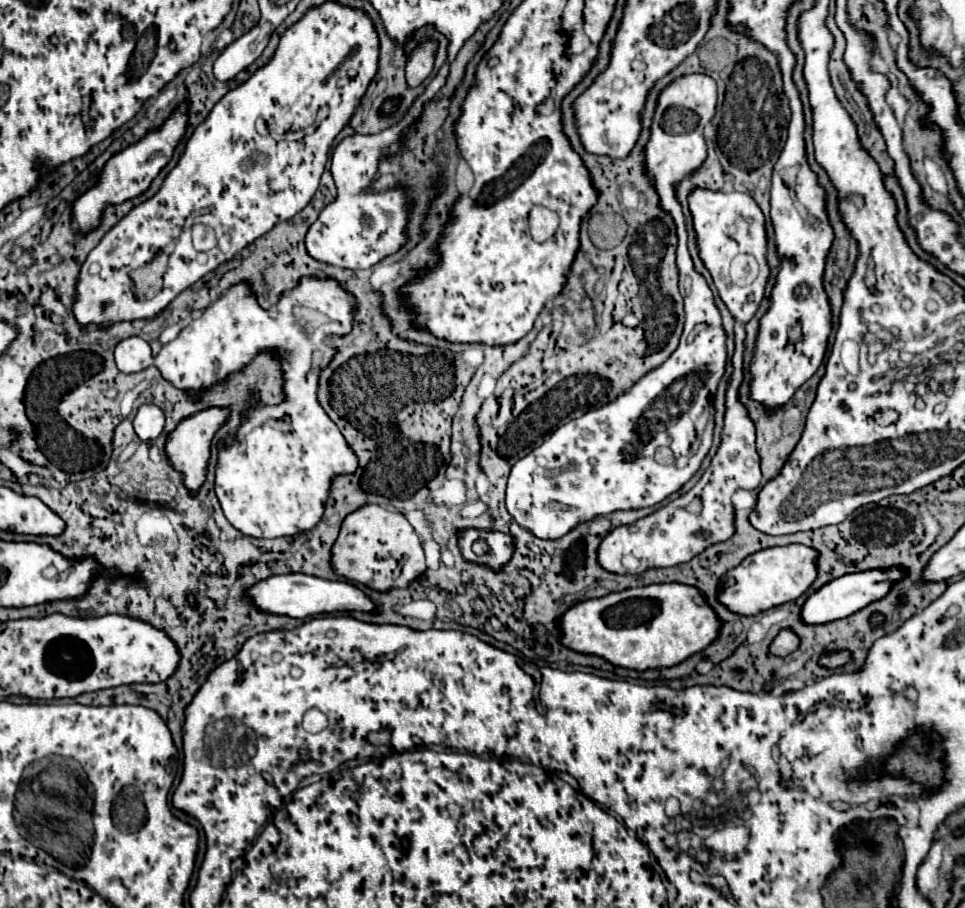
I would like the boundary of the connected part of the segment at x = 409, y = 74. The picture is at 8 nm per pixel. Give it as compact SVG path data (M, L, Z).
M426 42L426 44L420 44L408 58L408 64L406 64L406 80L408 80L408 86L418 86L432 70L432 64L434 64L434 52L436 52L436 44L434 42Z

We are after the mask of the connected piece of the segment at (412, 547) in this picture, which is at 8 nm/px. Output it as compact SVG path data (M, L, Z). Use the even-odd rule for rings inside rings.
M366 504L346 516L340 536L332 548L332 566L338 576L362 582L380 592L406 588L414 578L426 572L424 550L414 528L402 514L388 512L378 504Z

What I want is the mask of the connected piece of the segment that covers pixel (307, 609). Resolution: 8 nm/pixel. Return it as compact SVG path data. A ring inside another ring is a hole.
M286 574L286 576L270 576L258 584L254 584L248 594L252 596L254 604L272 614L286 614L292 618L308 618L318 614L334 614L334 612L368 612L374 614L376 606L372 600L354 584L350 582L332 582L318 576L308 574Z

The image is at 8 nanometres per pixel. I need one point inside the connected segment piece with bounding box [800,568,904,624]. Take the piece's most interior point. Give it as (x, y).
(844, 596)

